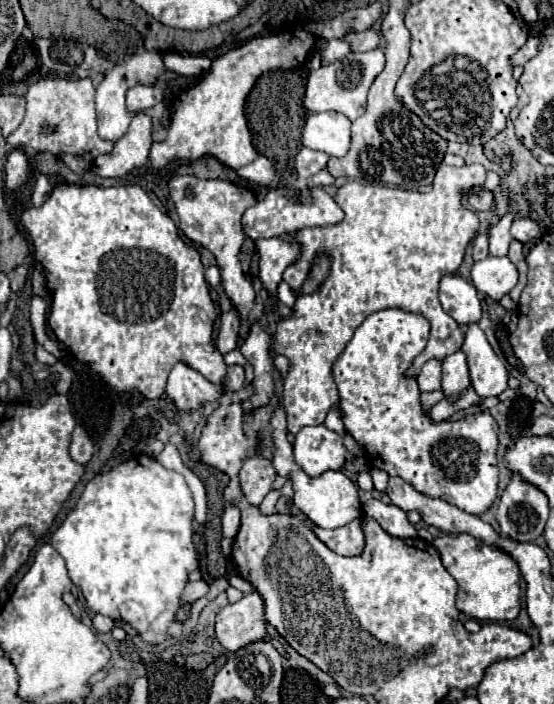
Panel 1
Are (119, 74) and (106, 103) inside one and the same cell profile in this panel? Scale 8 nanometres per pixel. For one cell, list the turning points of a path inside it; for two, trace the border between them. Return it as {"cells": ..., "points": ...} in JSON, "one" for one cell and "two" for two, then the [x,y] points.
{"cells":"one","points":[[104,89]]}

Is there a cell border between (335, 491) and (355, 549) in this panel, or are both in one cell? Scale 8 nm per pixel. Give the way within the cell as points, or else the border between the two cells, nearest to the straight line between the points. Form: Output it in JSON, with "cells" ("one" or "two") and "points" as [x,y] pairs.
{"cells":"two","points":[[314,525],[324,529],[335,529],[364,516]]}

